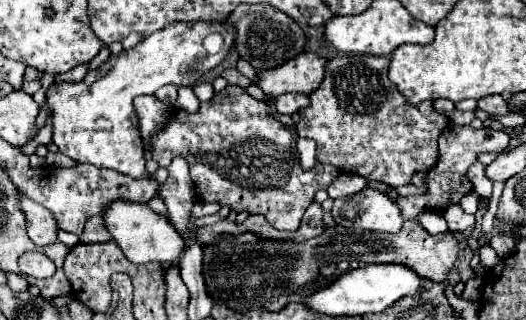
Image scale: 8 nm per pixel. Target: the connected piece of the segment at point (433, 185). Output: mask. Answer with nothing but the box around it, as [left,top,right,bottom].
[395,126,509,220]

